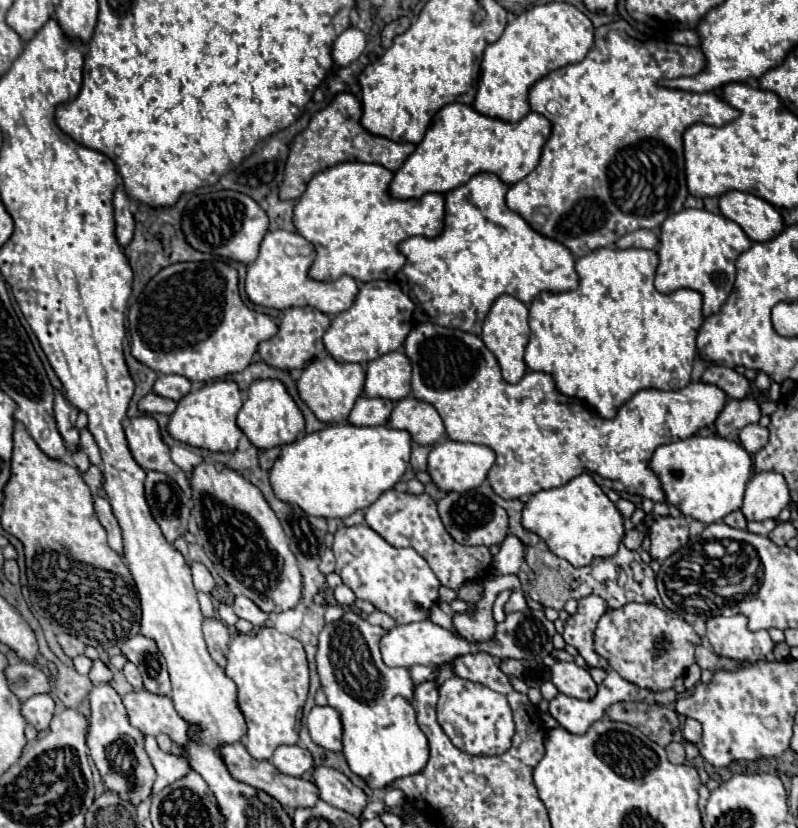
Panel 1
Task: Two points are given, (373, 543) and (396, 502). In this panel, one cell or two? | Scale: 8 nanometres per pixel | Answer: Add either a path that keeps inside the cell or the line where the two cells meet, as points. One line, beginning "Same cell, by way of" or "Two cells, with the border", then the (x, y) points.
Two cells, with the border (366, 524), (373, 531), (379, 533), (389, 545), (398, 548), (413, 548), (426, 561)

